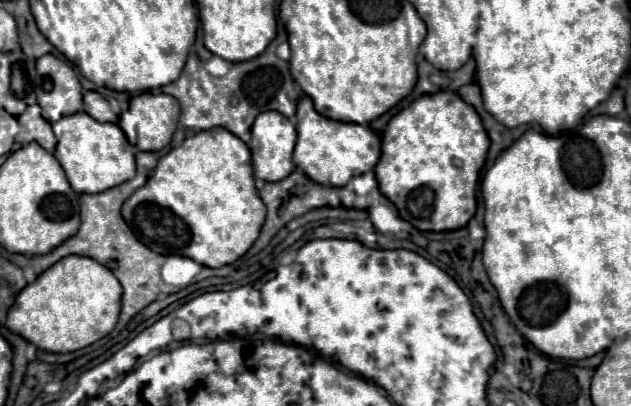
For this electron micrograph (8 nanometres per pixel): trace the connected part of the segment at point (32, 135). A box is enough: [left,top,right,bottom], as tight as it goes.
[17,104,57,152]

